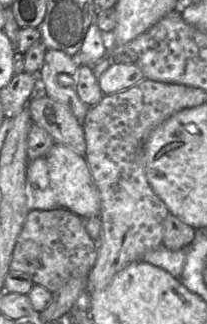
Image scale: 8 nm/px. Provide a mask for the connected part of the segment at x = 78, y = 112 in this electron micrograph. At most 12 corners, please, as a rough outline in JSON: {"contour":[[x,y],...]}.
{"contour":[[48,49],[38,89],[68,106],[83,124],[89,106],[77,93],[79,65]]}

